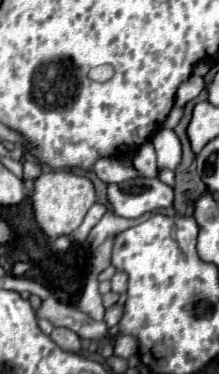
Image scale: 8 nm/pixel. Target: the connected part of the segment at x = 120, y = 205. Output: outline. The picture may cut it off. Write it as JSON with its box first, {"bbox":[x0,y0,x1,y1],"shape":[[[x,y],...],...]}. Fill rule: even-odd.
{"bbox":[106,177,174,219],"shape":[[[136,177],[124,183],[108,183],[106,199],[114,215],[138,219],[144,213],[170,207],[174,203],[174,191],[160,179]]]}

